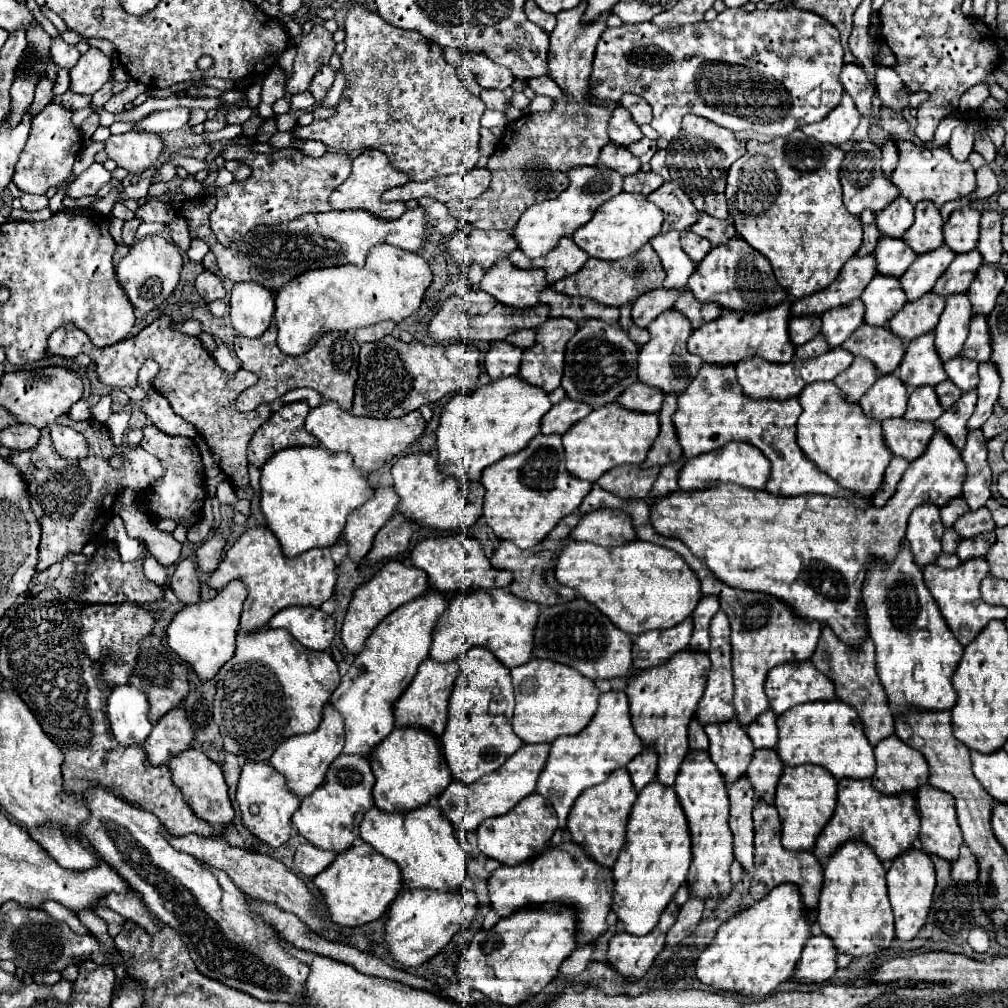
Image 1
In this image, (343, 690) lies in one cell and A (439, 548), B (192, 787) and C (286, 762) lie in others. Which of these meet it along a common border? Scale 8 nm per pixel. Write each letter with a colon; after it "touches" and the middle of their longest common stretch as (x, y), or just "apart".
A: touches (438, 591)
B: apart
C: touches (344, 723)

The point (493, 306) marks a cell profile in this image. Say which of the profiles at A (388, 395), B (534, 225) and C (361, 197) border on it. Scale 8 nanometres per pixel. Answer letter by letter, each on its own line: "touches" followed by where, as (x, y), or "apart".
A: touches (469, 342)
B: apart
C: apart

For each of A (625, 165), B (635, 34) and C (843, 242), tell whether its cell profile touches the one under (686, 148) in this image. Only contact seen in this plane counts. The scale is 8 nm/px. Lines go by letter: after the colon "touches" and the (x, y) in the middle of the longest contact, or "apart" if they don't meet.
A: apart
B: touches (706, 119)
C: touches (731, 165)

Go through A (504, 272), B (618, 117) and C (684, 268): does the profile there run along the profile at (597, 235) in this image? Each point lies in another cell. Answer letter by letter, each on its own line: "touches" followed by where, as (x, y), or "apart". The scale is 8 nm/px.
A: apart
B: apart
C: touches (654, 235)

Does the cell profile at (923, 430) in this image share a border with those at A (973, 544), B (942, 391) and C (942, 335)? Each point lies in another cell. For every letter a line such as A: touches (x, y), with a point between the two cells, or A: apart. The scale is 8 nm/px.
A: apart
B: apart
C: apart

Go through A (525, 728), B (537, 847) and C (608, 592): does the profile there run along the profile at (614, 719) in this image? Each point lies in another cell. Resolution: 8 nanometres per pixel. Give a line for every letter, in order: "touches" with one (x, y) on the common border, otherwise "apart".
A: touches (584, 726)
B: touches (551, 804)
C: apart

